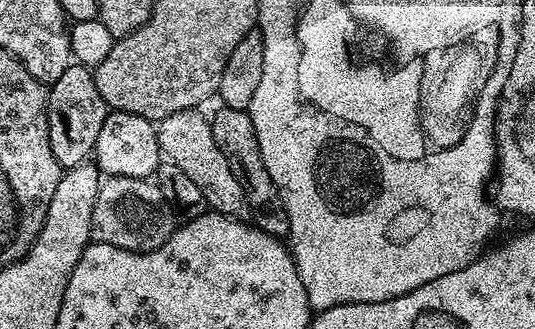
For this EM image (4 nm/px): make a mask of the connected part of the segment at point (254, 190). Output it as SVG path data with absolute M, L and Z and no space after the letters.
M218 107L210 117L210 126L212 139L216 139L216 147L220 147L224 159L228 159L228 167L232 167L232 175L240 179L240 187L244 187L244 195L252 210L253 224L268 235L279 239L285 238L290 231L288 211L280 199L280 191L276 183L272 183L272 175L268 175L268 167L264 167L264 155L260 155L256 127L252 127L249 112L245 109Z

